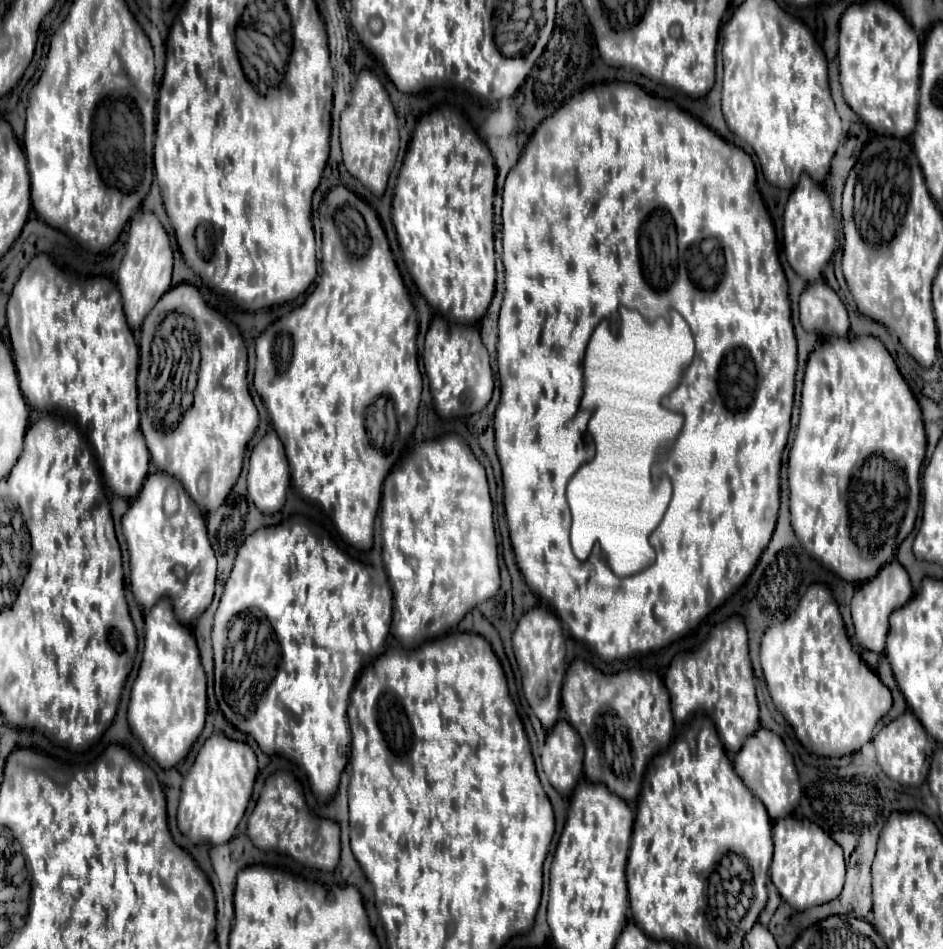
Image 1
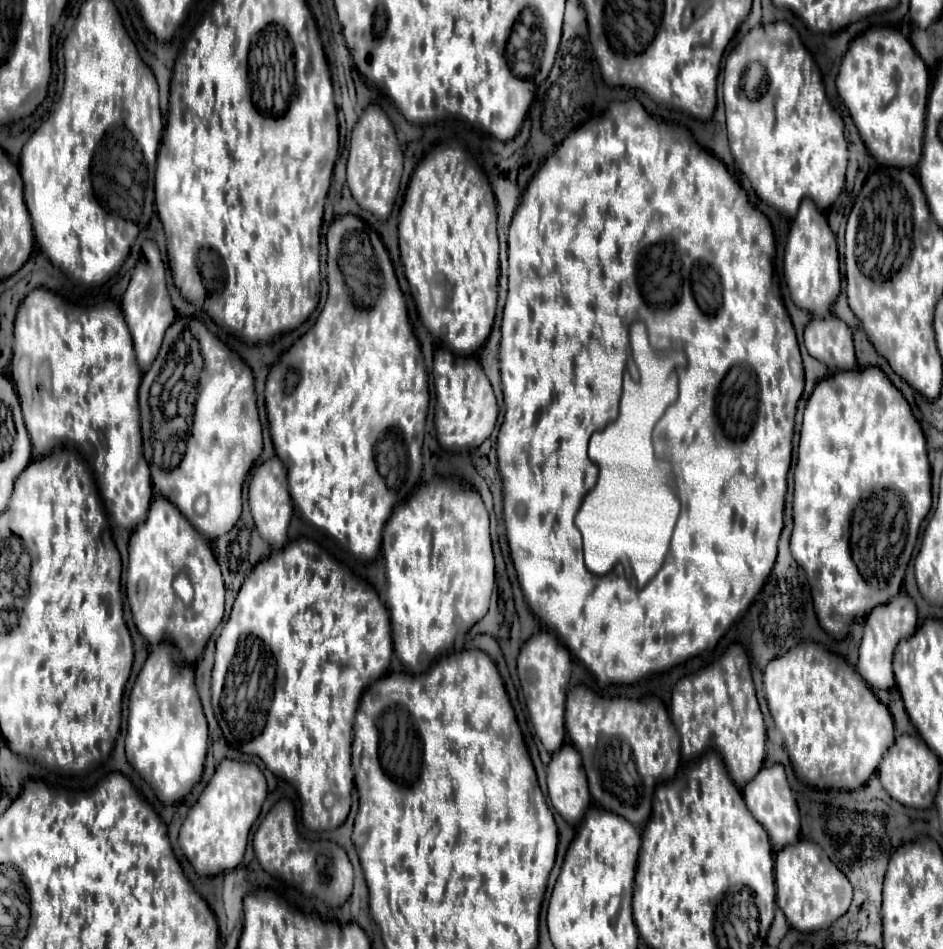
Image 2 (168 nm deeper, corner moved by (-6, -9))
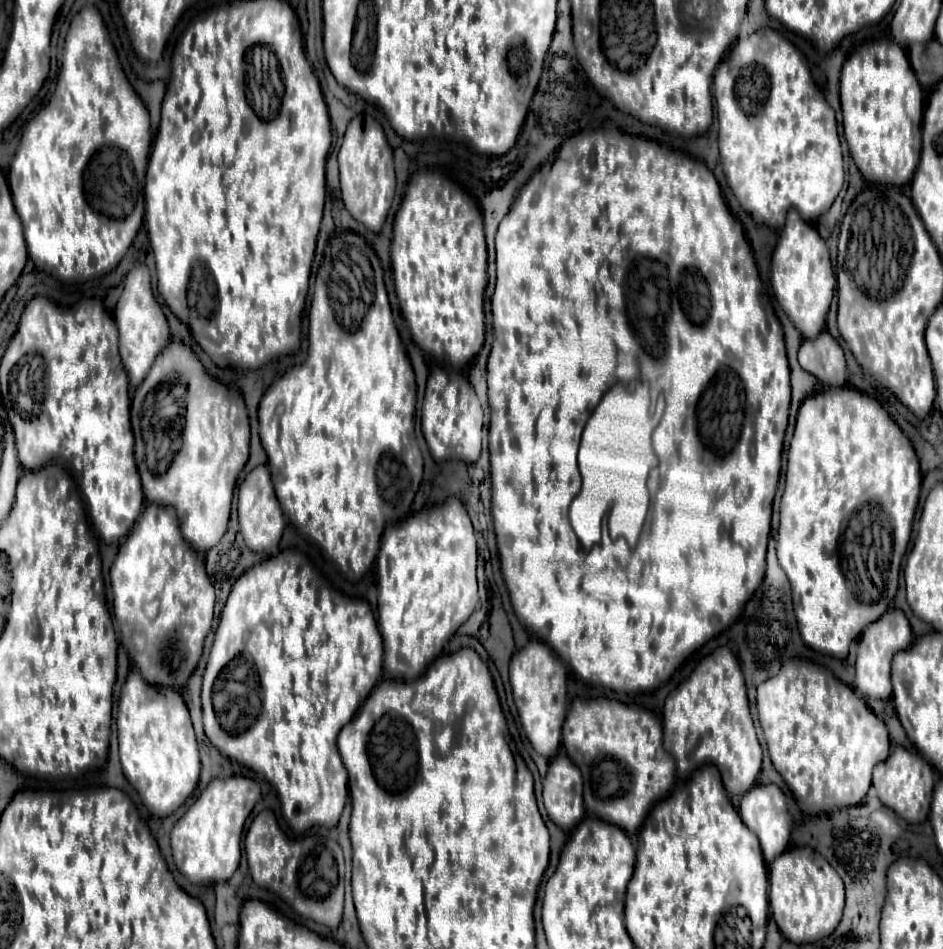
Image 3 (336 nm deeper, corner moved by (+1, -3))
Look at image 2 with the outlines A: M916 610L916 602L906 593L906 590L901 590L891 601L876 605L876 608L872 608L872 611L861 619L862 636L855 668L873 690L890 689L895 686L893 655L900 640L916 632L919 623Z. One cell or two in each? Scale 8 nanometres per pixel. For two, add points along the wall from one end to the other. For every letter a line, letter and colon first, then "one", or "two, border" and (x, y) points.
A: one

